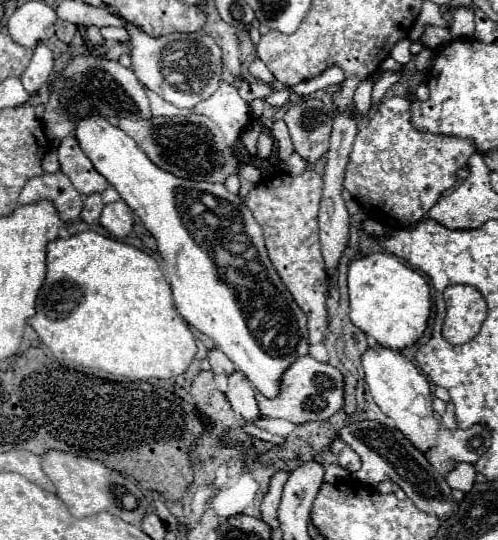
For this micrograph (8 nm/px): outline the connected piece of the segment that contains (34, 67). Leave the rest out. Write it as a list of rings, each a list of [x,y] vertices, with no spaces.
[[[37,45],[27,69],[21,75],[23,87],[29,95],[35,95],[43,85],[49,83],[54,68],[53,53],[45,45]]]

